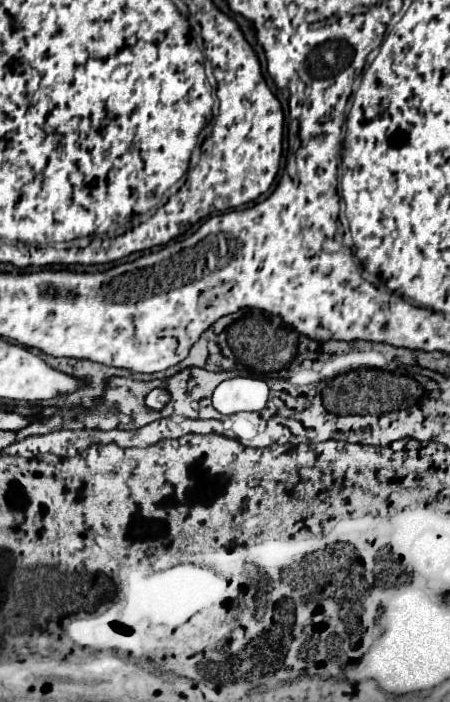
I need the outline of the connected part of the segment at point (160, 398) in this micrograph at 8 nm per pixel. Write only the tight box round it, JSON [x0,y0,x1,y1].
[145,389,169,409]

